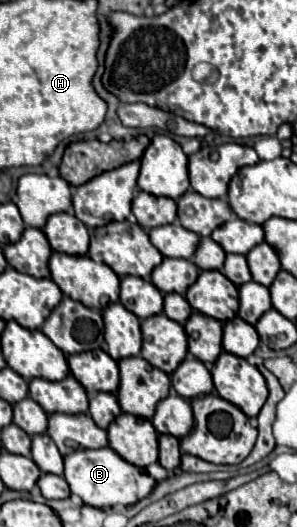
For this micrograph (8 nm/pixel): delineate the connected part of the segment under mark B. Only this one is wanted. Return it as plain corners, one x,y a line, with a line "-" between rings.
78,449
64,457
64,479
70,485
70,491
78,495
86,505
104,509
114,505
134,505
138,499
144,499
152,493
156,481
140,467
126,463
114,449

